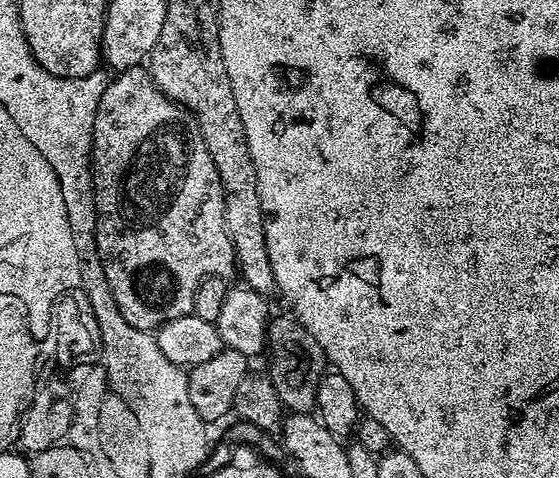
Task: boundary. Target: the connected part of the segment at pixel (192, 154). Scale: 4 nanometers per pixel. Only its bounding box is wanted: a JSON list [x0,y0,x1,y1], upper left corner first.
[91,66,237,333]

